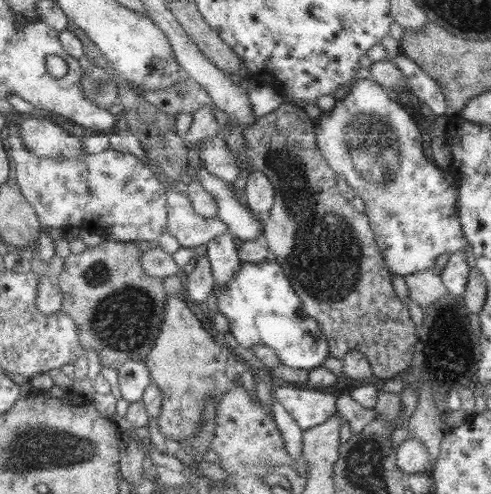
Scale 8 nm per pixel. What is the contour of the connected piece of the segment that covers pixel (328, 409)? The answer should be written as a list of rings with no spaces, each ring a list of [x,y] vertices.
[[[291,385],[275,387],[273,392],[276,400],[303,431],[324,424],[330,416],[336,415],[336,396],[330,393],[299,389]]]

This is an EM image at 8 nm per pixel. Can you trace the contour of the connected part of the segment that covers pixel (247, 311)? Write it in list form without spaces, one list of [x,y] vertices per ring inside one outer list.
[[[242,262],[228,284],[214,284],[213,289],[218,310],[229,321],[229,332],[246,349],[252,350],[256,345],[270,347],[282,365],[308,372],[322,367],[324,360],[331,356],[328,339],[318,321],[305,313],[300,297],[277,262]]]

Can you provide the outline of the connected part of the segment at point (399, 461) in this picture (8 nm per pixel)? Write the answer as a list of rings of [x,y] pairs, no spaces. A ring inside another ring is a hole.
[[[407,437],[396,449],[396,465],[402,469],[404,476],[410,473],[429,473],[426,466],[430,463],[426,445],[418,437]]]

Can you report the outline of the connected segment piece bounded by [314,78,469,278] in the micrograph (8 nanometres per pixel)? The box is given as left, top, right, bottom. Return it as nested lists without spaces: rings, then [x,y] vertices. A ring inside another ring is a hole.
[[[372,78],[358,79],[355,81],[350,94],[348,94],[346,98],[336,102],[334,108],[330,112],[323,112],[323,116],[317,118],[314,122],[317,139],[316,143],[318,144],[318,149],[322,151],[322,155],[326,158],[328,165],[334,170],[337,179],[339,177],[344,177],[348,186],[356,190],[356,196],[359,196],[364,201],[366,216],[370,218],[369,223],[372,233],[374,234],[377,246],[379,247],[380,253],[382,253],[384,262],[386,266],[388,266],[391,275],[394,274],[394,276],[404,278],[404,276],[414,274],[414,272],[430,271],[436,266],[436,258],[438,258],[438,256],[466,251],[469,243],[463,236],[459,214],[456,210],[456,199],[459,197],[457,185],[452,185],[446,180],[445,169],[432,164],[432,162],[426,158],[422,149],[422,132],[418,130],[415,120],[404,110],[392,92],[383,88]]]

